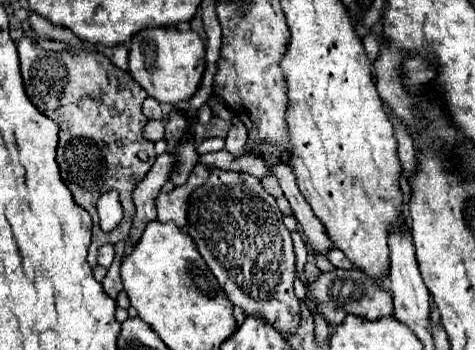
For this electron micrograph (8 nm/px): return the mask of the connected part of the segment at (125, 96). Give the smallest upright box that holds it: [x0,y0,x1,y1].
[16,35,156,267]

